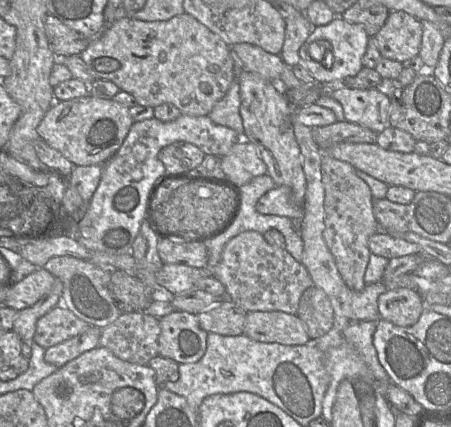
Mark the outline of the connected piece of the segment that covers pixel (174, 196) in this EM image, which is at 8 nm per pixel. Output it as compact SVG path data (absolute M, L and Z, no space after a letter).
M174 179L165 182L158 190L153 209L147 211L147 219L160 232L182 233L201 238L223 227L231 218L235 205L235 193L229 187Z

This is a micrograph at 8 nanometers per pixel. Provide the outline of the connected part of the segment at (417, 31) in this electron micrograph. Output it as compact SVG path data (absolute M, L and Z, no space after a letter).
M391 11L374 38L382 57L404 63L419 55L422 33L419 19L404 11Z

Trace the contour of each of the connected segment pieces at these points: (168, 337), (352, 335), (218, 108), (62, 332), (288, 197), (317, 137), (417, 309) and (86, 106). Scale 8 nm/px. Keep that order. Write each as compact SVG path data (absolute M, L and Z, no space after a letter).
M174 310L159 318L158 353L178 364L193 364L204 355L207 332L200 327L197 315Z
M351 321L344 329L343 336L350 343L369 370L379 382L388 382L387 374L379 363L376 349L373 345L373 334L377 321Z
M236 80L208 116L214 123L233 129L243 138L244 127L240 115L240 103L240 87Z
M57 305L38 320L33 342L47 349L84 333L90 327L64 305Z
M276 186L265 193L257 202L256 210L264 215L285 216L296 224L302 218L303 206L295 202L287 186Z
M348 121L312 128L312 138L321 150L338 143L368 143L377 141L378 133Z
M409 288L388 289L378 297L380 318L399 327L414 325L425 308L422 296Z
M88 95L55 100L37 126L37 133L75 166L102 165L121 147L133 123L127 106Z

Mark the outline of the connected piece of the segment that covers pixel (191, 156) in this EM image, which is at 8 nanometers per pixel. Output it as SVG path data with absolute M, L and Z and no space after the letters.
M188 142L172 143L158 153L167 173L188 173L198 167L206 154Z

